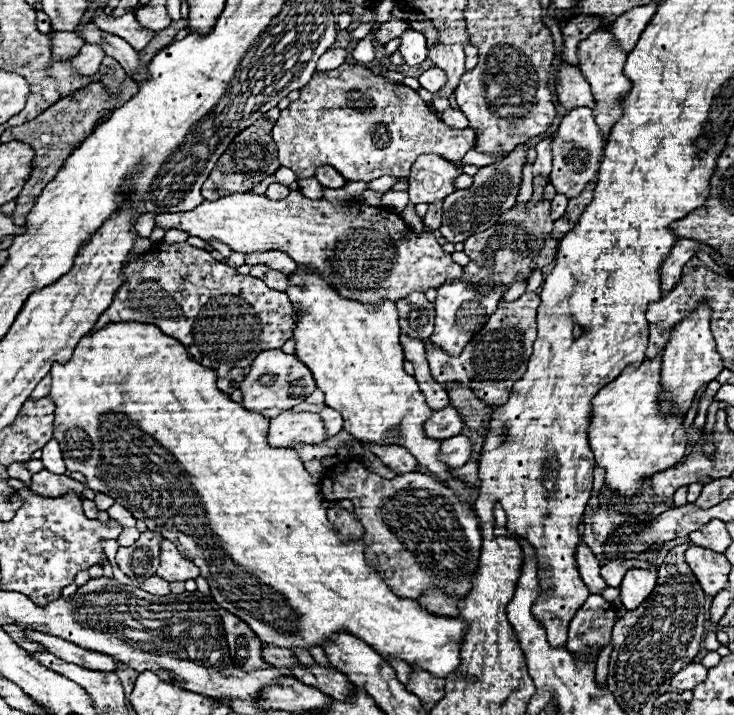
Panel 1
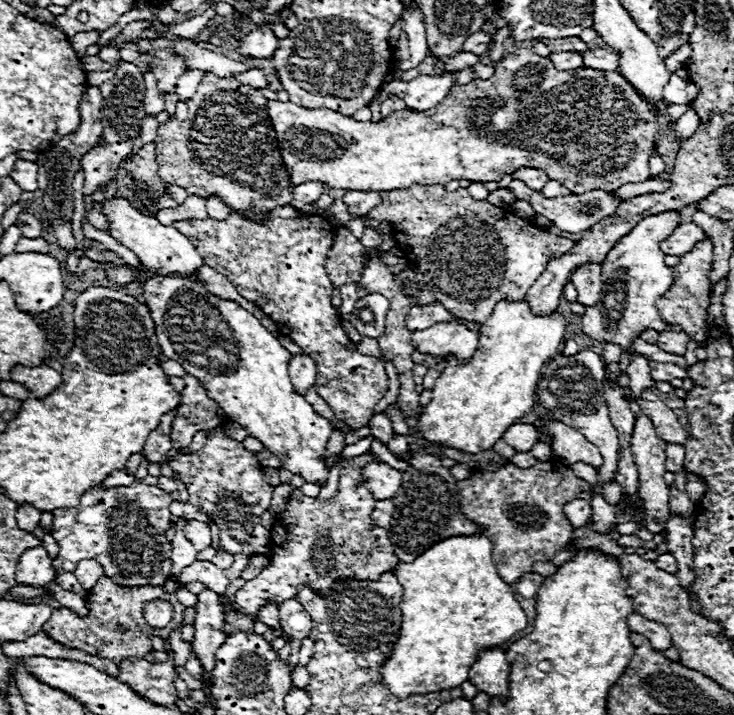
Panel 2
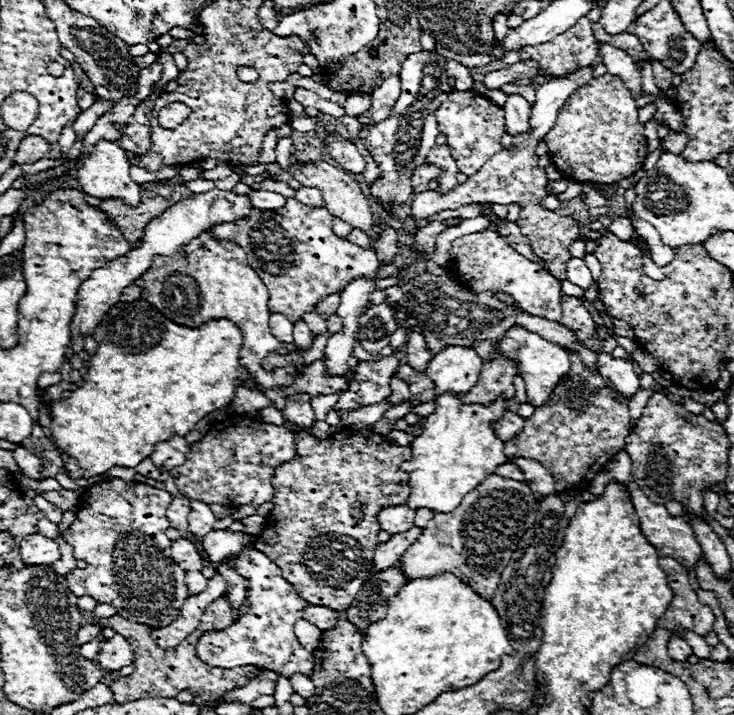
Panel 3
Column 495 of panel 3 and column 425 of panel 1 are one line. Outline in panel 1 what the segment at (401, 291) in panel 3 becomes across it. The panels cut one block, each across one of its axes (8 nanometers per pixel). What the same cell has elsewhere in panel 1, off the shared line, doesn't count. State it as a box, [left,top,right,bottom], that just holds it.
[396,292,434,340]

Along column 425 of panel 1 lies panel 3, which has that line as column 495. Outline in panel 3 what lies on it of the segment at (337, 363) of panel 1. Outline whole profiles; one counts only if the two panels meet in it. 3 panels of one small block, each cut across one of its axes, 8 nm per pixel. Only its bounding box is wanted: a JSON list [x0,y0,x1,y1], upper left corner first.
[400,392,508,512]

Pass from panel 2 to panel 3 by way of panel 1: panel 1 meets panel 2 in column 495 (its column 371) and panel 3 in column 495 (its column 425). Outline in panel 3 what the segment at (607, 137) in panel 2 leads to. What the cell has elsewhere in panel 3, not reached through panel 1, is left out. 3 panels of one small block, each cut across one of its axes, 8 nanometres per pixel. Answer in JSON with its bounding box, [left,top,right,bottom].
[434,90,504,176]

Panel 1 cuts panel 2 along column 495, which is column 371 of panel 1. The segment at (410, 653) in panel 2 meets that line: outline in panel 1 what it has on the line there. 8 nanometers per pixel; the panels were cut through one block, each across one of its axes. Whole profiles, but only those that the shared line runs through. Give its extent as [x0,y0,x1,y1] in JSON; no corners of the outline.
[48,322,470,678]

